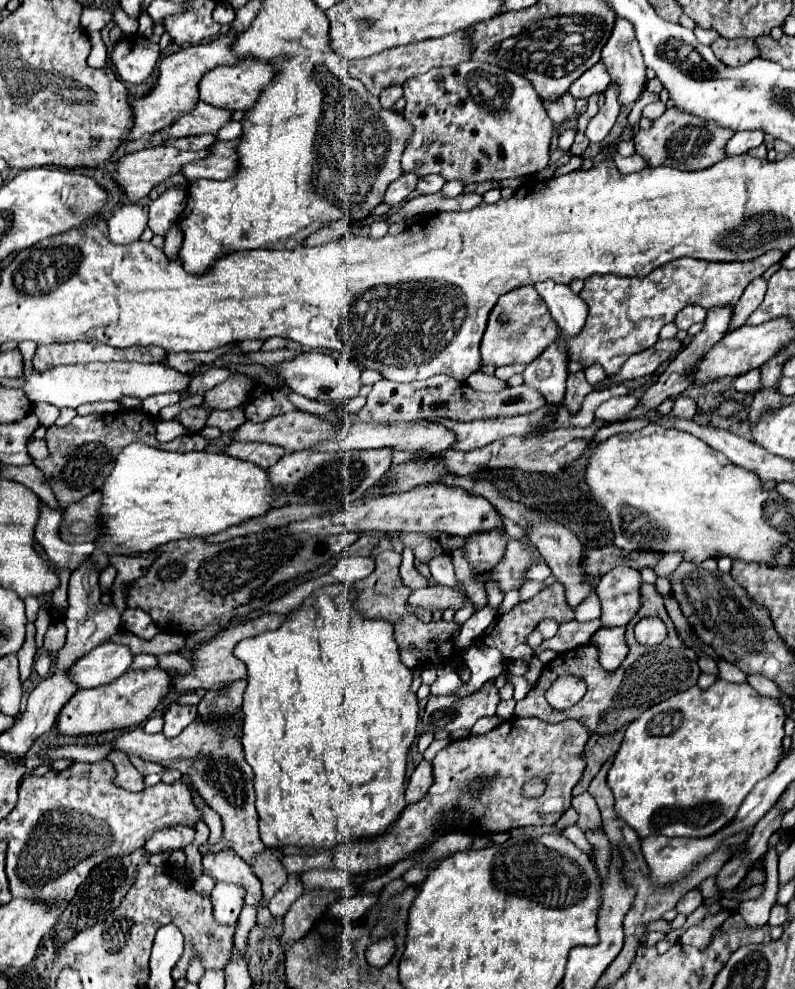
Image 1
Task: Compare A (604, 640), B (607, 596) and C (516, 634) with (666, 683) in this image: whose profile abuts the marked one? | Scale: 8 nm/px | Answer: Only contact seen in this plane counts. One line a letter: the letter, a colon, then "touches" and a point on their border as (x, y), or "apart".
A: touches (623, 659)
B: touches (640, 604)
C: touches (540, 674)

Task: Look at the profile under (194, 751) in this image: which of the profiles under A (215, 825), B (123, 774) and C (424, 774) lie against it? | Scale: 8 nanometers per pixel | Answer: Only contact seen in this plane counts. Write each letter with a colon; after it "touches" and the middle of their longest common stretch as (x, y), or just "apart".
A: touches (215, 812)
B: touches (121, 750)
C: apart

